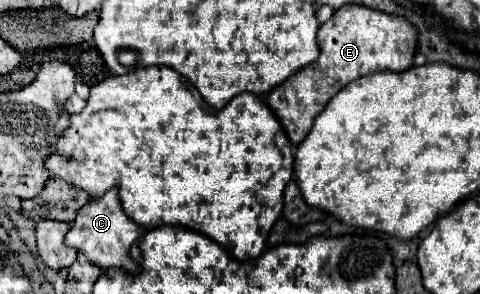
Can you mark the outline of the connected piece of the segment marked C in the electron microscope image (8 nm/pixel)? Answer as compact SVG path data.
M112 188L102 198L90 200L86 206L80 208L76 220L72 222L72 228L68 230L68 234L64 238L64 242L66 242L66 246L76 248L94 266L98 266L102 270L120 268L120 270L126 270L128 274L136 274L136 272L140 272L140 266L136 262L132 262L132 258L130 258L130 246L144 232L146 230L142 226L138 226L136 222L132 222L124 214L122 204L120 204L120 198L118 198L118 190Z

